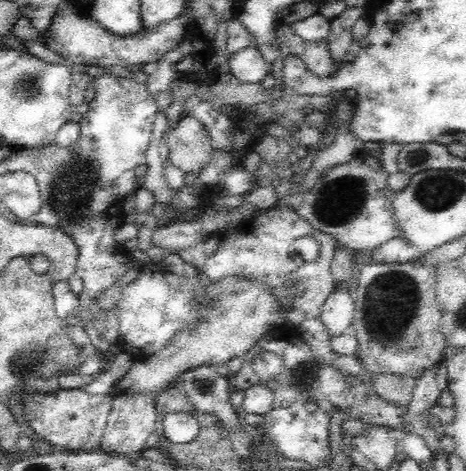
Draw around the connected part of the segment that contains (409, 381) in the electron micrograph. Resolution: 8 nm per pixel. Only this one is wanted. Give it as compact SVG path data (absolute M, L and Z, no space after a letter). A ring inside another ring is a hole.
M380 373L372 374L369 378L376 395L385 401L408 407L412 398L412 389L420 375Z

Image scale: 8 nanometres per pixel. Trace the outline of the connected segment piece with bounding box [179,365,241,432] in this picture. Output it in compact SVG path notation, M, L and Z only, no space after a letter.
M217 366L193 368L179 380L184 394L198 412L217 416L229 432L241 430L240 420L232 407L232 386L218 373Z

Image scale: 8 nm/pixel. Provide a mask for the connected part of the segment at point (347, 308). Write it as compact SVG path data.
M339 286L322 305L321 321L326 325L330 338L340 336L351 326L355 301L350 297L345 286Z

